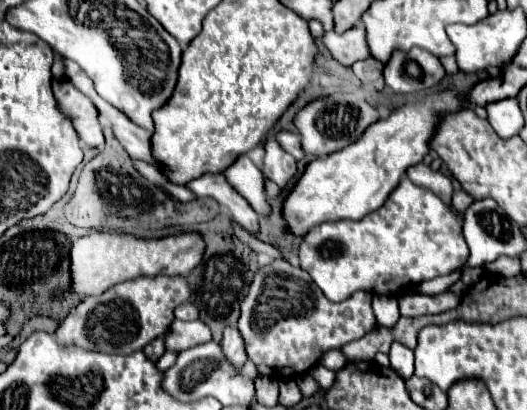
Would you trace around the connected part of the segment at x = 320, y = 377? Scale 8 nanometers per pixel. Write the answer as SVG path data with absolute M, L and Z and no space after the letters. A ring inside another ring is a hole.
M314 365L310 371L310 375L314 375L314 381L320 385L320 389L328 389L334 381L334 371L322 367L322 365Z

